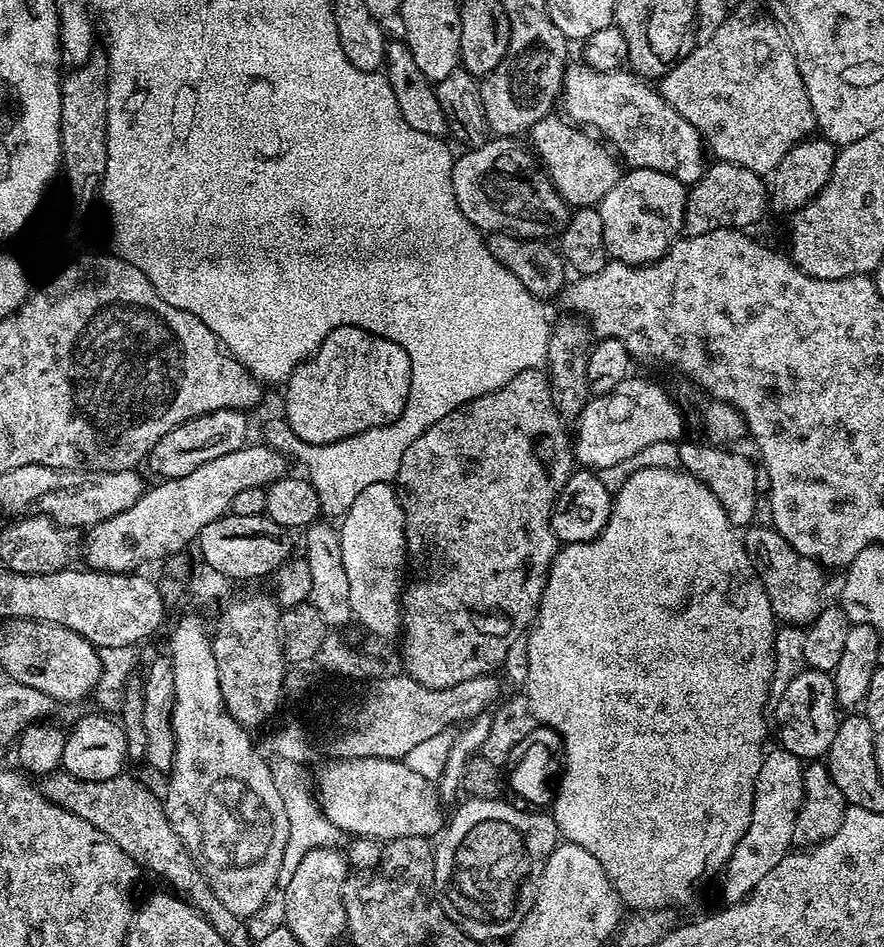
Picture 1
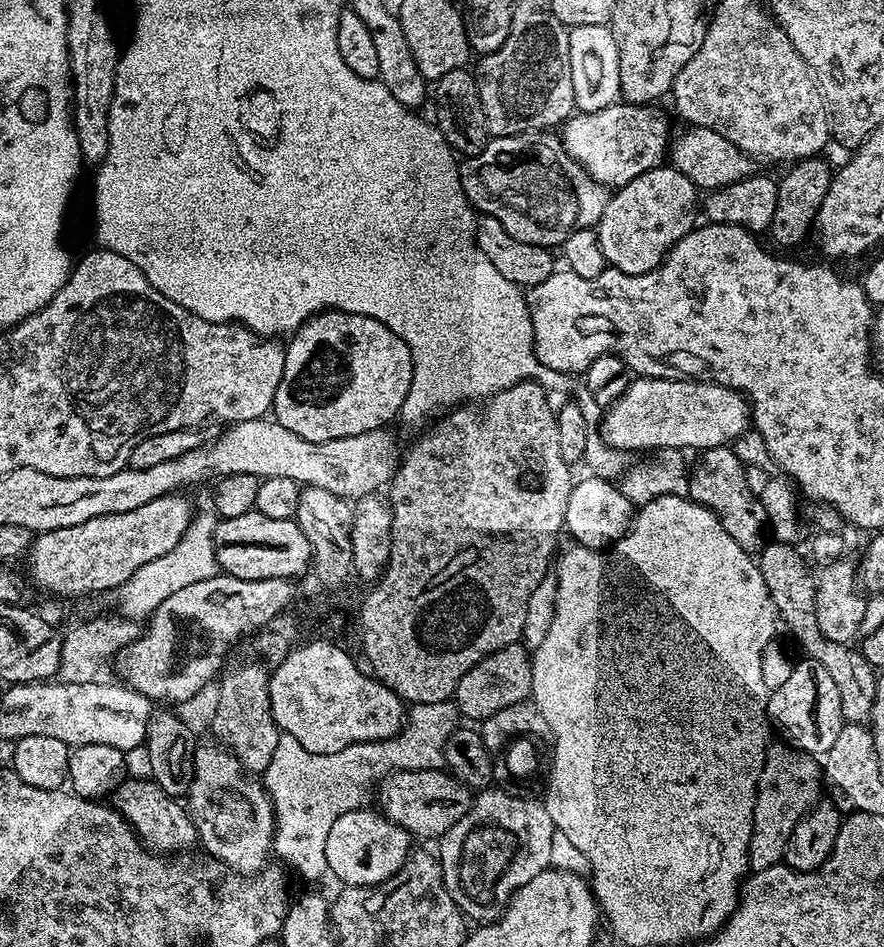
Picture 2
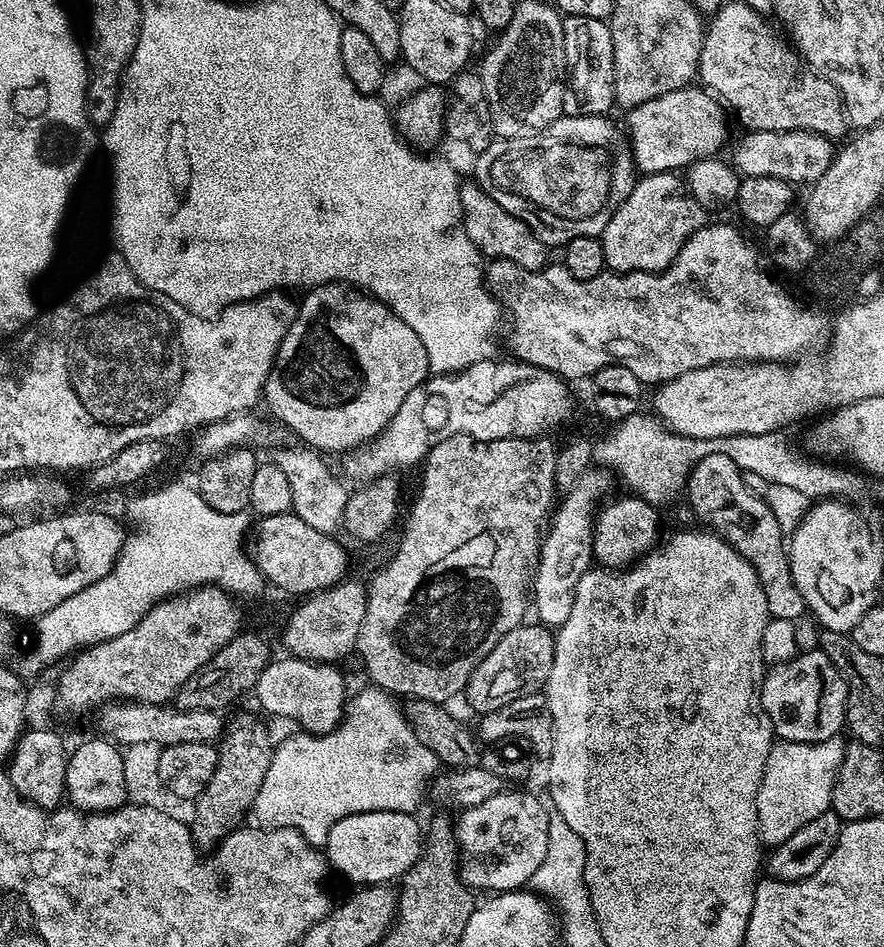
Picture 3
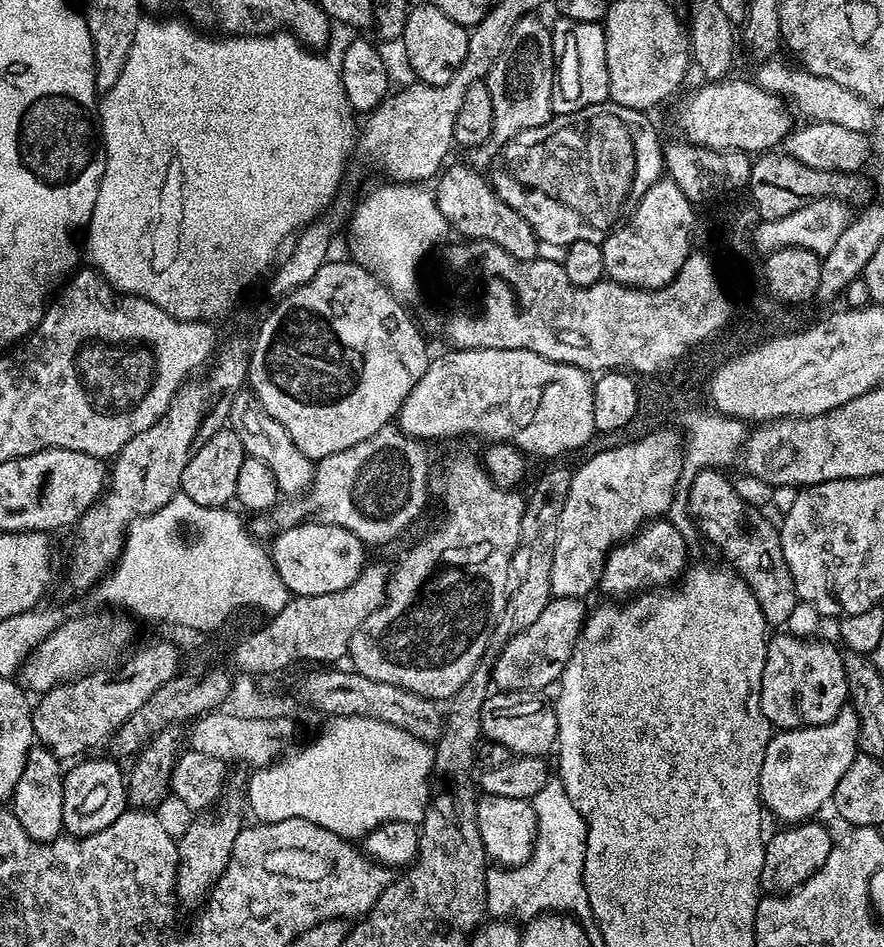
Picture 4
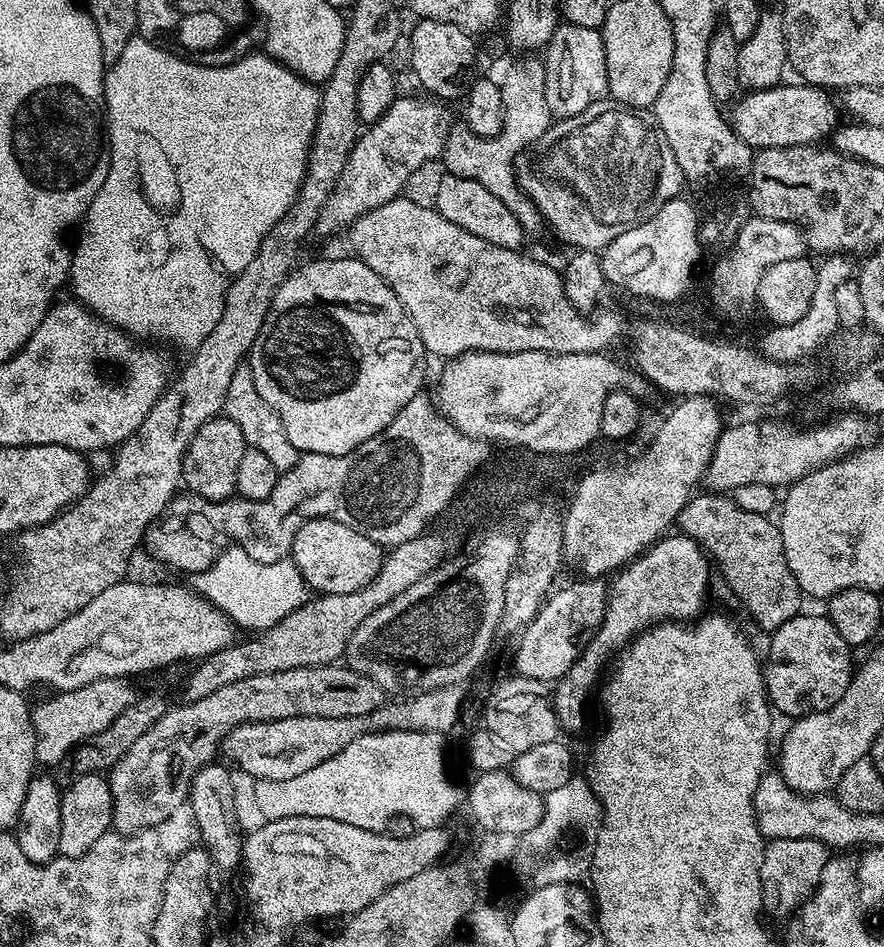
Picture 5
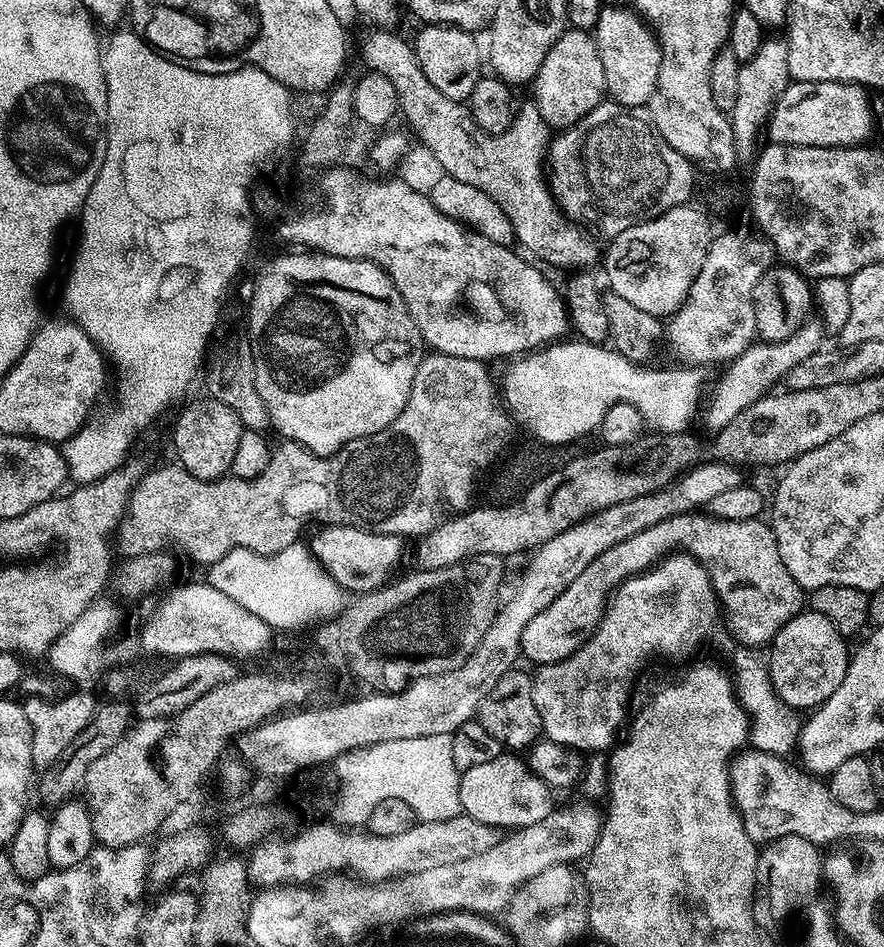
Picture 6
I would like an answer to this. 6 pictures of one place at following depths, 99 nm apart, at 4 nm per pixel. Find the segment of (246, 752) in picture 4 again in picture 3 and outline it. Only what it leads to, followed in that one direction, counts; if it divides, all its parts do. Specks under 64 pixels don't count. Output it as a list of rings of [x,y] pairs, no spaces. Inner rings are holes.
[[[113,702],[103,705],[95,716],[97,726],[104,731],[101,733],[120,746],[151,740],[157,740],[163,746],[178,743],[212,744],[223,737],[226,727],[225,717],[219,712],[207,712],[206,710],[185,712],[175,706],[159,704]]]

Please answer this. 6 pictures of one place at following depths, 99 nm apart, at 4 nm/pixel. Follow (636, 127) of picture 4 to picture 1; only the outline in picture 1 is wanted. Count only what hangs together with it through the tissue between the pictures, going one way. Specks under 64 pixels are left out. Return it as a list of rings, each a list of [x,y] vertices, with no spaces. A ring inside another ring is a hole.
[[[492,138],[481,148],[464,150],[464,153],[455,157],[452,165],[452,185],[454,198],[458,198],[458,206],[462,214],[481,233],[510,232],[514,236],[525,238],[552,238],[564,231],[568,225],[570,205],[563,200],[556,187],[543,171],[535,172],[532,168],[516,168],[520,160],[520,148],[512,138]]]

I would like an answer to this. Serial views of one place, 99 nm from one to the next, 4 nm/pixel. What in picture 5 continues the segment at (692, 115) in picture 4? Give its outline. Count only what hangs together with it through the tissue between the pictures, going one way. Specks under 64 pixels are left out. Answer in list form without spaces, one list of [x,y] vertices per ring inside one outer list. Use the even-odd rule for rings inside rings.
[[[795,82],[796,84],[781,83],[774,88],[763,88],[757,92],[749,91],[747,94],[741,95],[739,99],[731,105],[732,116],[730,112],[730,123],[732,128],[738,134],[738,138],[742,142],[749,144],[752,149],[759,150],[761,148],[789,148],[790,146],[798,146],[806,144],[815,145],[825,136],[831,137],[838,127],[836,121],[836,108],[838,112],[838,104],[831,100],[829,93],[823,88],[818,88],[814,84],[805,84],[803,82]]]

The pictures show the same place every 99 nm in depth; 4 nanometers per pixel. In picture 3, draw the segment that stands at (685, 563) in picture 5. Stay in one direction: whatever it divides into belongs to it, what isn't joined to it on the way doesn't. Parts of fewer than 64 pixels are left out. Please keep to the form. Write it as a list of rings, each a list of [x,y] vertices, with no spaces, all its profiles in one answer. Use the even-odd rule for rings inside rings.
[[[635,494],[627,495],[621,500],[614,501],[613,504],[605,503],[594,517],[592,554],[597,565],[609,570],[623,570],[635,564],[653,551],[661,539],[659,516],[661,513],[658,508],[641,500]]]

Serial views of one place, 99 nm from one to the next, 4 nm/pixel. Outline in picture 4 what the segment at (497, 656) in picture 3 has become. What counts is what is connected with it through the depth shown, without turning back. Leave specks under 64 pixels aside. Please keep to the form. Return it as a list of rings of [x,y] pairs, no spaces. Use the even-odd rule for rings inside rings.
[[[561,596],[549,600],[546,610],[538,614],[538,619],[532,623],[524,632],[519,632],[511,636],[503,648],[499,649],[495,657],[494,667],[492,669],[492,683],[502,692],[532,692],[544,688],[547,684],[555,685],[561,674],[564,673],[564,667],[572,657],[572,651],[576,648],[576,643],[580,640],[580,631],[584,628],[586,619],[585,601],[575,596]]]

